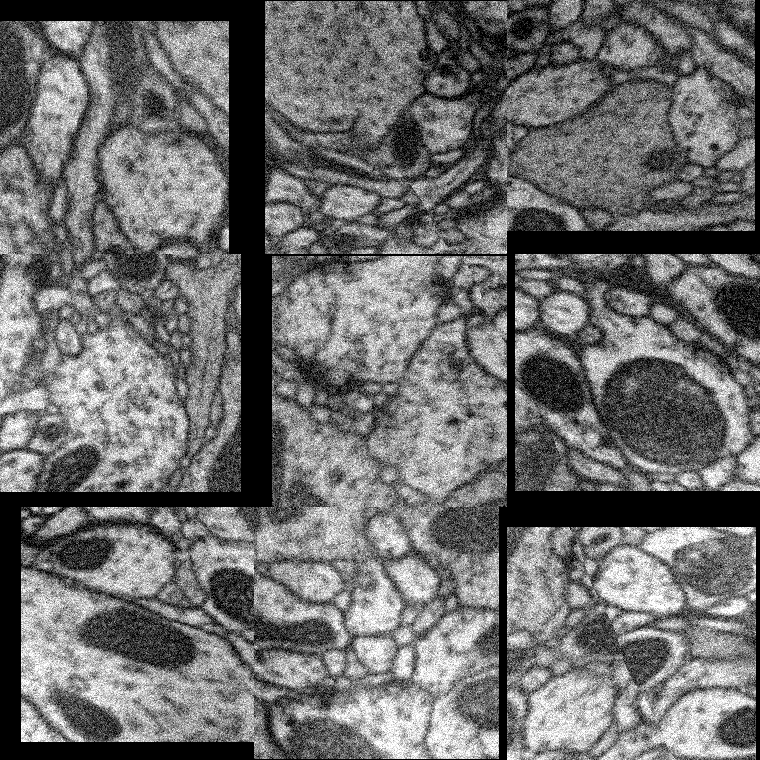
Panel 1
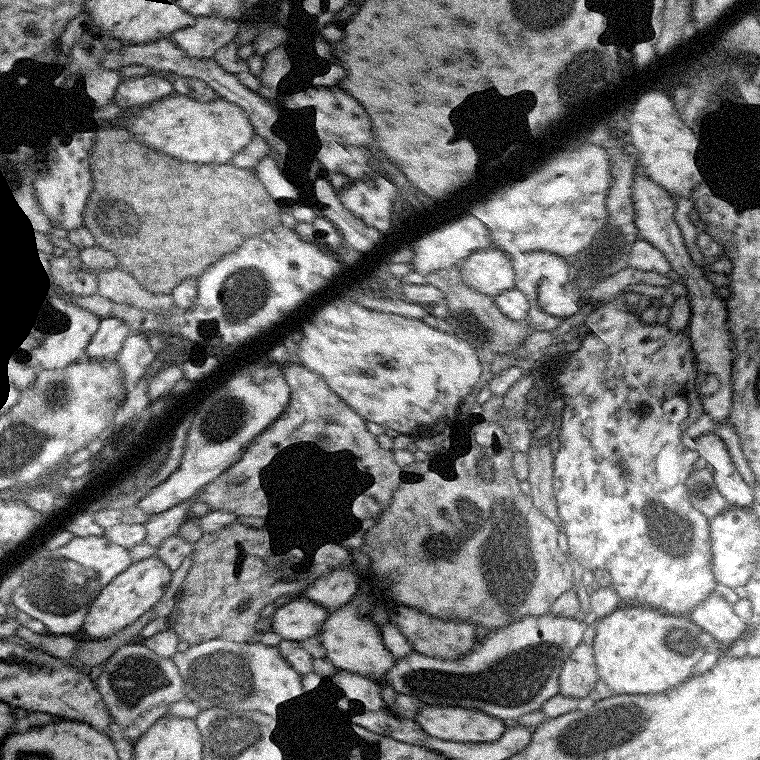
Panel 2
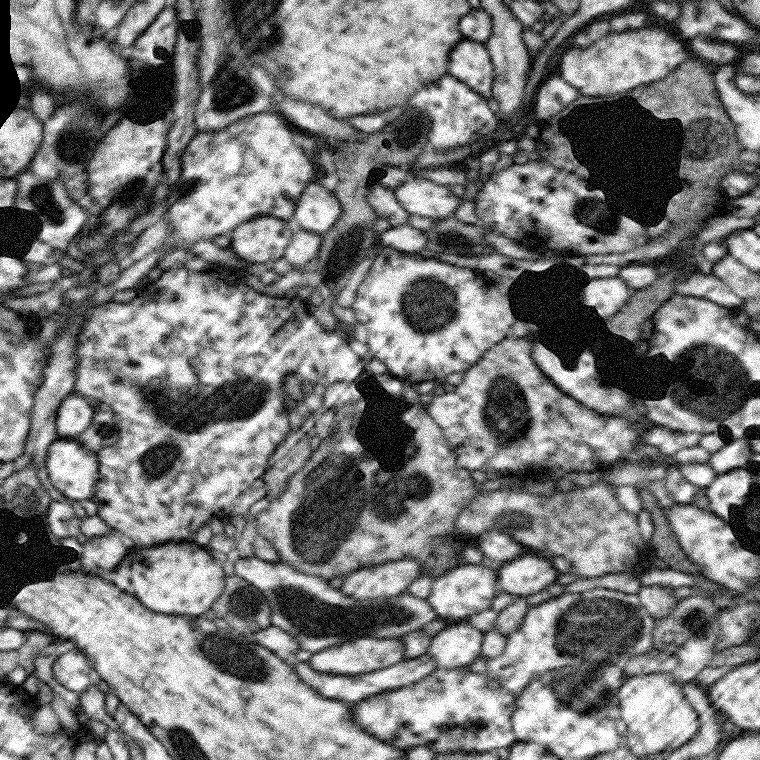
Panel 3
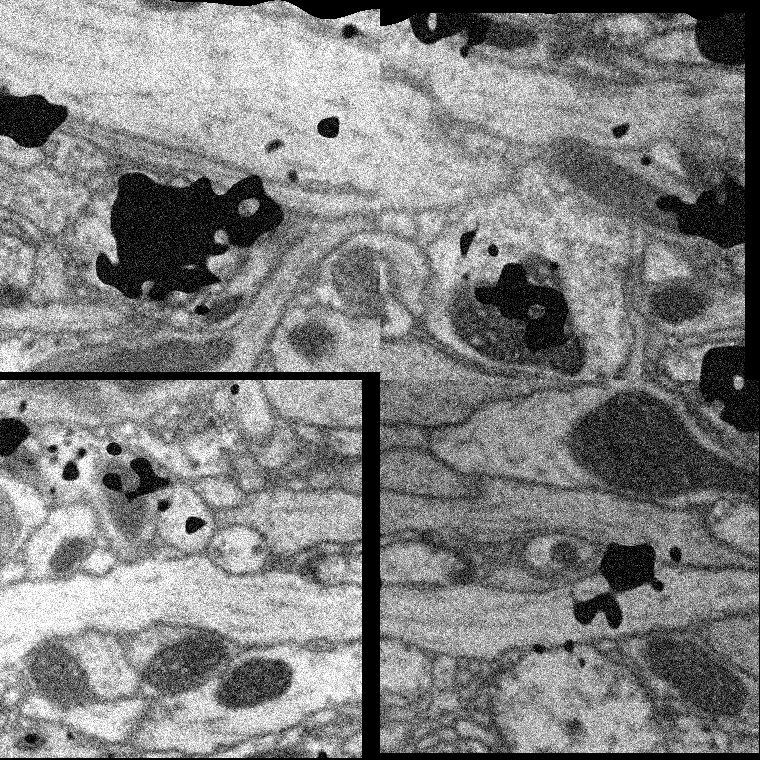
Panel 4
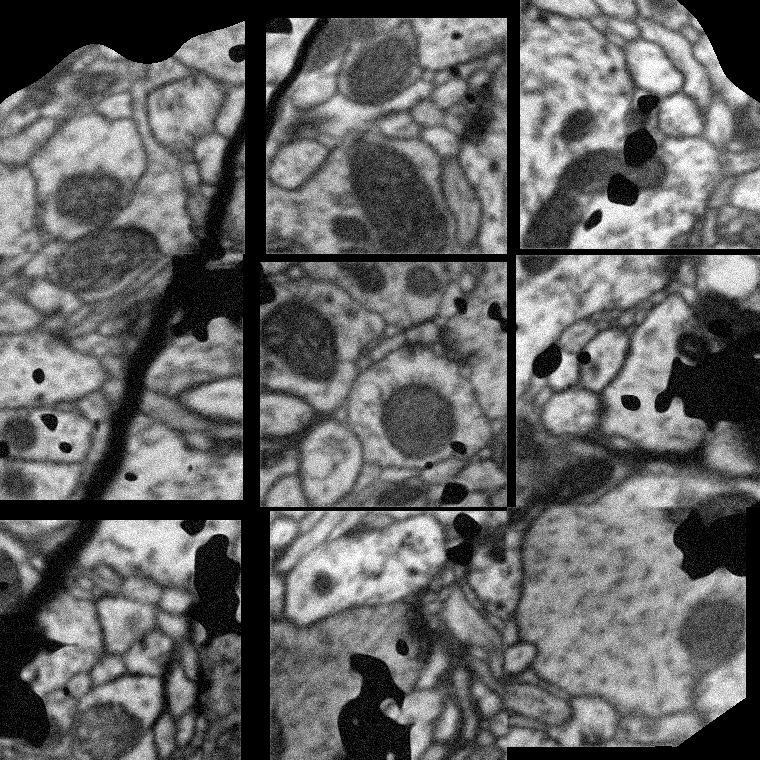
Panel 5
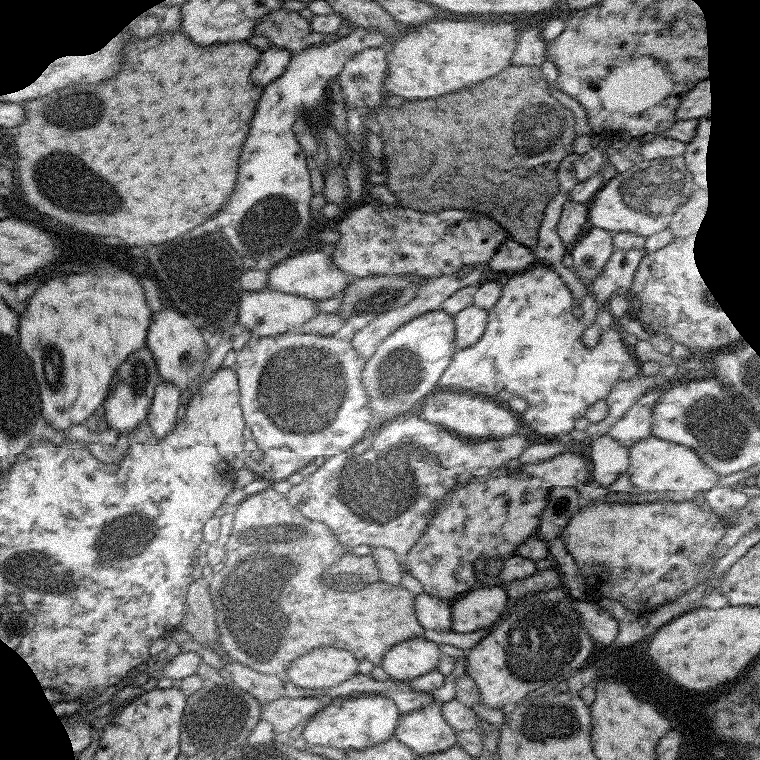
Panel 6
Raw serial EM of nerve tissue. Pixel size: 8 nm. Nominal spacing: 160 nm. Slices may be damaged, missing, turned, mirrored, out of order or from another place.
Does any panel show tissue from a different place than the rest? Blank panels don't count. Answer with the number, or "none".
4

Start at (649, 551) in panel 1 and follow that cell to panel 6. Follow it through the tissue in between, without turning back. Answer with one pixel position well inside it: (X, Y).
(659, 467)

